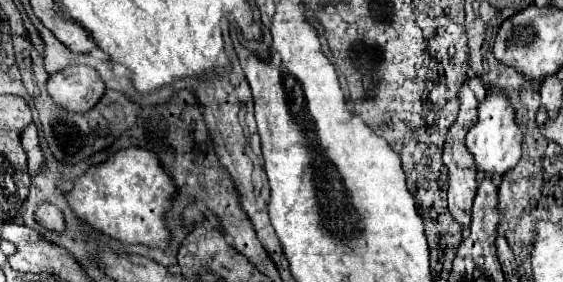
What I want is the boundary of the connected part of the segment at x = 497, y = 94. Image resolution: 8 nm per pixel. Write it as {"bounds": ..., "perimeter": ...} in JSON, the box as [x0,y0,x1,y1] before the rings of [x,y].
{"bounds":[466,87,522,175],"perimeter":[[[490,87],[486,91],[486,99],[478,105],[478,121],[466,135],[466,147],[476,159],[476,169],[482,173],[492,175],[504,175],[508,169],[512,169],[522,155],[522,131],[516,123],[516,113],[512,111],[512,105],[508,103],[508,97],[504,89]]]}

